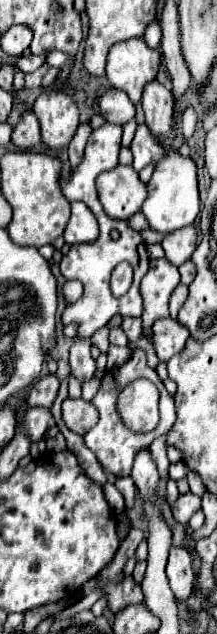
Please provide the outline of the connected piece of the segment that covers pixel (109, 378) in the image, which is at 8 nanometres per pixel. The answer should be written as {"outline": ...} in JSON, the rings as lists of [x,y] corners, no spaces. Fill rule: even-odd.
{"outline":[[[134,350],[130,360],[118,368],[112,368],[104,374],[102,382],[100,382],[100,388],[96,392],[96,396],[92,398],[92,404],[96,406],[98,410],[98,424],[84,436],[84,444],[96,454],[100,466],[104,470],[108,470],[110,474],[114,476],[130,476],[132,472],[132,462],[134,462],[134,456],[136,456],[136,450],[138,448],[144,448],[144,446],[150,446],[154,438],[158,436],[164,436],[172,426],[174,426],[174,420],[176,420],[176,412],[174,412],[174,400],[172,396],[166,392],[162,380],[158,378],[156,370],[152,370],[148,364],[146,364],[146,352],[144,350]],[[138,378],[148,378],[152,380],[158,390],[160,390],[160,422],[158,422],[158,428],[154,428],[152,432],[132,432],[128,430],[122,422],[120,422],[120,416],[116,416],[116,398],[120,394],[120,390],[124,390],[126,384],[130,384],[132,380],[138,380]]]}

